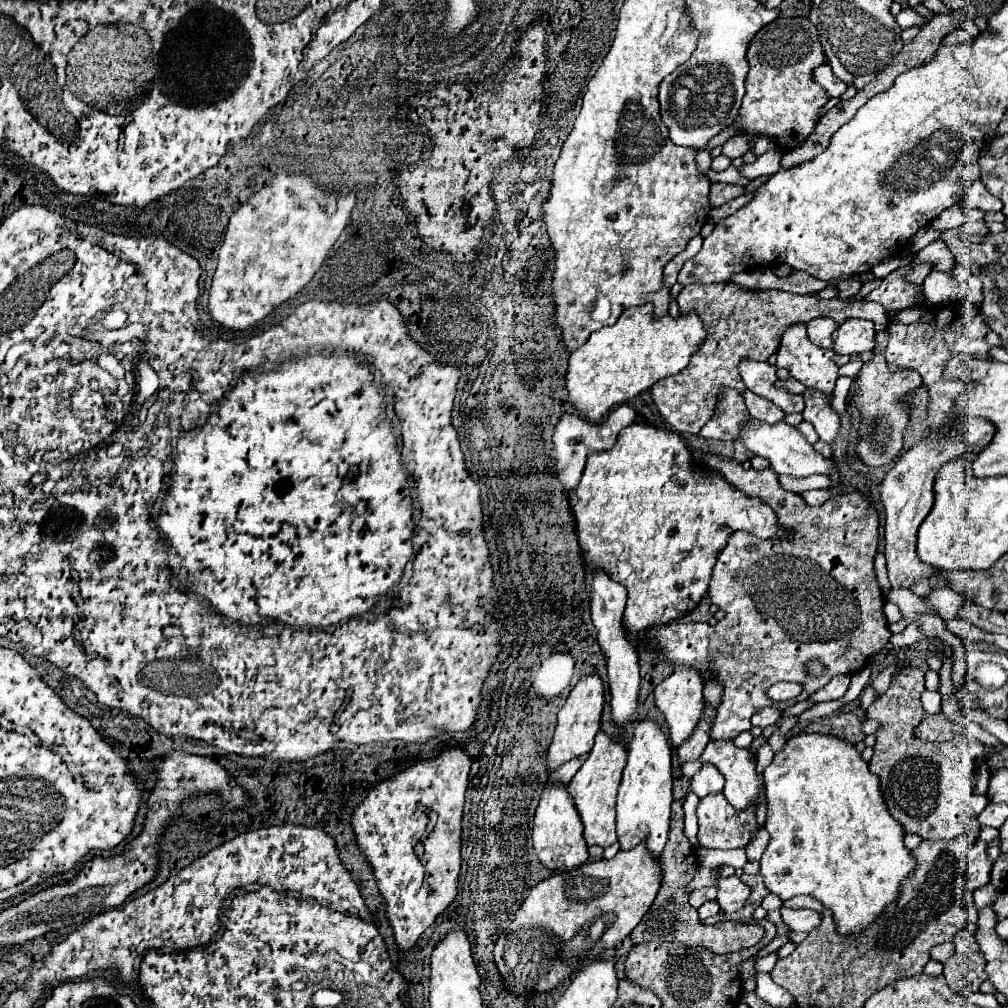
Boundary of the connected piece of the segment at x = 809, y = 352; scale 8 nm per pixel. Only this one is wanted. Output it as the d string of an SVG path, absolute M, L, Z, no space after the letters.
M794 323L790 325L780 341L780 349L778 349L778 363L776 367L784 367L788 369L788 373L798 379L800 383L804 383L808 389L820 389L824 393L832 393L834 391L834 383L838 379L838 367L832 361L834 351L832 349L822 349L818 345L814 345L808 335L806 335L806 323Z

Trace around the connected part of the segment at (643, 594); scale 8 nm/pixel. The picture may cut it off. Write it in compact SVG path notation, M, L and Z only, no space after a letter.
M632 423L628 427L624 427L614 443L612 449L608 451L600 451L600 453L592 453L588 455L588 463L584 469L584 475L576 487L576 505L574 505L574 515L576 515L576 523L578 523L578 541L580 545L586 547L586 561L592 569L604 569L610 573L610 577L616 583L622 583L628 589L628 603L626 603L626 613L624 613L624 627L628 629L628 633L636 635L642 629L648 629L652 625L666 625L678 617L682 617L684 613L690 613L698 607L700 599L704 597L708 583L710 583L710 575L712 575L712 567L716 563L716 555L720 553L720 549L726 545L728 537L734 531L748 531L760 539L782 539L782 537L790 537L792 533L786 527L780 527L780 523L776 521L776 513L772 511L770 505L764 505L764 501L760 497L748 497L746 493L742 493L740 489L736 489L732 483L728 483L720 473L714 471L704 471L704 469L696 469L696 463L700 463L690 447L686 445L686 439L680 437L674 431L662 431L656 429L652 425L644 425L644 423Z

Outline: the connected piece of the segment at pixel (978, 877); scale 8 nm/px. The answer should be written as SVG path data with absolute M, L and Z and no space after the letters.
M978 839L970 851L968 851L968 869L966 869L966 891L964 891L964 901L972 901L974 889L982 887L990 881L990 871L992 871L992 861L986 855L988 843Z

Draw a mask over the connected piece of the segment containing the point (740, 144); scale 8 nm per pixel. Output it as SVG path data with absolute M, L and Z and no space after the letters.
M736 135L722 145L722 153L730 159L742 157L750 148L745 136Z

